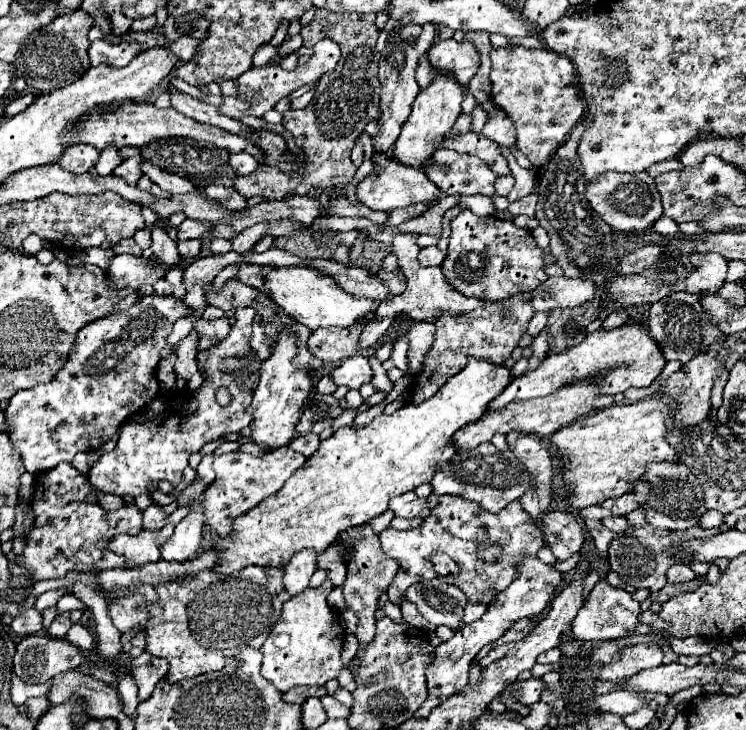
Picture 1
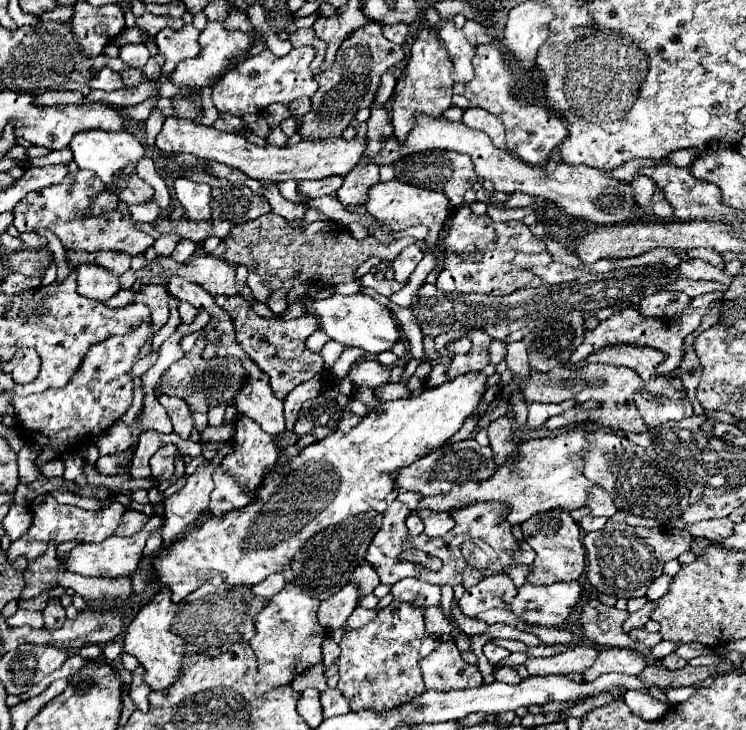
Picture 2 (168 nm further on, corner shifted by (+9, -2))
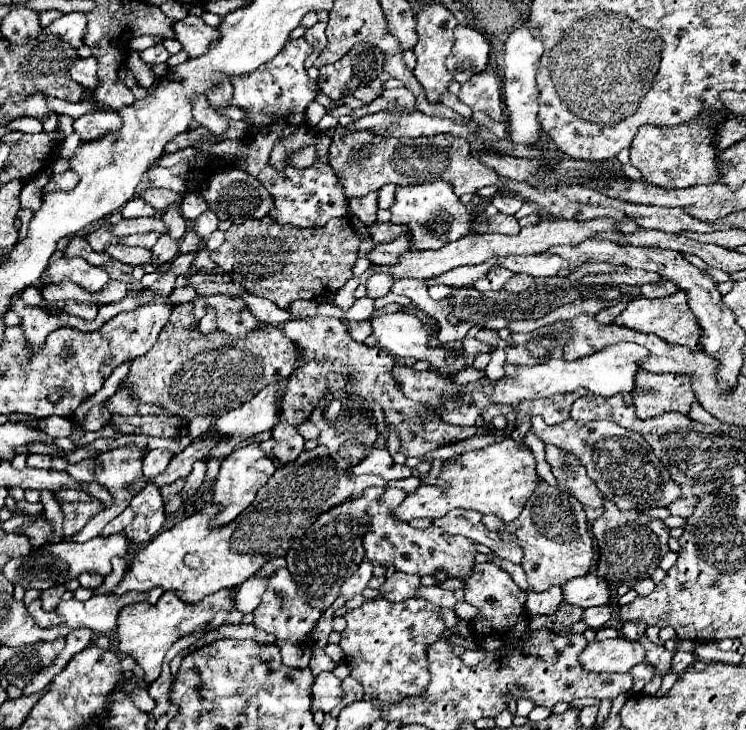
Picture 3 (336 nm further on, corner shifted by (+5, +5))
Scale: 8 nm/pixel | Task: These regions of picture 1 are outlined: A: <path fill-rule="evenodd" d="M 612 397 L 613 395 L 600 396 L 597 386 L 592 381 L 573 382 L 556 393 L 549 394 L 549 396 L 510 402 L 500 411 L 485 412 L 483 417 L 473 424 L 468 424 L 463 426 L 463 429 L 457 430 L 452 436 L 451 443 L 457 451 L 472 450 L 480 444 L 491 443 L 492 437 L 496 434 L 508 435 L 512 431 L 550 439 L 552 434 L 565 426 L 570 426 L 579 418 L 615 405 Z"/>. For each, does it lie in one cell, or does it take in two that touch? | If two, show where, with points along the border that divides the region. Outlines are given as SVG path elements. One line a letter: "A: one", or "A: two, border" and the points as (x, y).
A: one

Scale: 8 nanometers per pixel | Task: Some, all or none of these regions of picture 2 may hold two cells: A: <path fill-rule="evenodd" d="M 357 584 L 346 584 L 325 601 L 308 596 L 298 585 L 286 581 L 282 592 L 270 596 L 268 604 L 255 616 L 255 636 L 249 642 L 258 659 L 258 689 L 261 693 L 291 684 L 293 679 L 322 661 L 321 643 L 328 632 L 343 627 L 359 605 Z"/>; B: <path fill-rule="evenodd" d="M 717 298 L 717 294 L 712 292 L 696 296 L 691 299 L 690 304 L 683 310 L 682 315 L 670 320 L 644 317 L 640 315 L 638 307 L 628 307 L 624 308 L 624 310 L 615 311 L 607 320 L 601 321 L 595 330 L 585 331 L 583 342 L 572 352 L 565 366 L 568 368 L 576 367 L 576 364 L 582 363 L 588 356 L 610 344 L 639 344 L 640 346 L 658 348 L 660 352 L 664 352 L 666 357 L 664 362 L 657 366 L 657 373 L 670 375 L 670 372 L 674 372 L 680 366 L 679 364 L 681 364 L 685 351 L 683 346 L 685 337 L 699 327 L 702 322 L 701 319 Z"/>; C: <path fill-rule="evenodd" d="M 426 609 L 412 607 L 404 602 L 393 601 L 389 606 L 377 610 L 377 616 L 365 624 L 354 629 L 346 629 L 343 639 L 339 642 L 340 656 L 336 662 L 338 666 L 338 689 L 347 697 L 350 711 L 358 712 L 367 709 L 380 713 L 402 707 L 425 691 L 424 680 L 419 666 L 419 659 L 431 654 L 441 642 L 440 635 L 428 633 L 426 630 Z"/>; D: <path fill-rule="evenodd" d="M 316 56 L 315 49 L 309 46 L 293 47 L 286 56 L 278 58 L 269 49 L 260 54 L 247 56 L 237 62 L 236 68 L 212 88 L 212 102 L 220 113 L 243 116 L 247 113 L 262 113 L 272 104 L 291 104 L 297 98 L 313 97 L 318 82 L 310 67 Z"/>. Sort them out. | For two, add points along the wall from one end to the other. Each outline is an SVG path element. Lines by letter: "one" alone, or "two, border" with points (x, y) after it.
A: two, border (320, 601), (316, 617), (328, 631)
B: one
C: one
D: one

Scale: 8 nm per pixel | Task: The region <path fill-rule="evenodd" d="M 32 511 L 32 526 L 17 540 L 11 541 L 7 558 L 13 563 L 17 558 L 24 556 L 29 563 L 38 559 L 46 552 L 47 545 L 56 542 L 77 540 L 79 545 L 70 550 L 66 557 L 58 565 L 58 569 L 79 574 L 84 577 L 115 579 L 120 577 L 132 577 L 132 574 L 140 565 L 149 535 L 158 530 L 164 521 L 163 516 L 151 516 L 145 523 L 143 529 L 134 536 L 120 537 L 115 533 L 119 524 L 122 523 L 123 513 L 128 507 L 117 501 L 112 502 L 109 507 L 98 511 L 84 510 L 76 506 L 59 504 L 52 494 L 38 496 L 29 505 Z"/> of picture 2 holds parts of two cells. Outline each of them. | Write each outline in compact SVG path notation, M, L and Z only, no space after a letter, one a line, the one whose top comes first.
M52 494L38 496L29 505L32 511L32 526L22 534L17 540L11 541L7 558L13 563L17 558L24 556L29 563L38 559L46 552L47 545L56 542L77 540L80 543L98 543L118 531L119 524L122 523L123 513L128 507L117 501L112 502L109 507L98 511L84 510L76 506L59 504Z
M151 516L149 521L143 526L143 529L135 533L134 536L120 537L114 534L98 543L79 543L77 547L67 553L64 560L58 565L58 569L84 577L106 579L131 578L132 574L138 570L149 535L155 530L158 530L163 521L163 516Z

